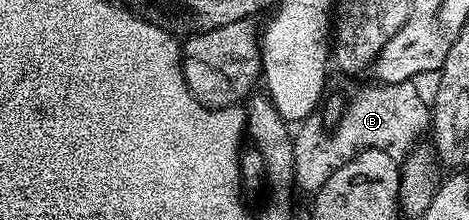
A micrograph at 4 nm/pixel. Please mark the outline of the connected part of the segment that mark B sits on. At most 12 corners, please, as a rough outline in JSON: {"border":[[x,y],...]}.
{"border":[[416,81],[372,85],[333,130],[293,134],[298,189],[317,194],[359,152],[404,155],[430,125]]}

